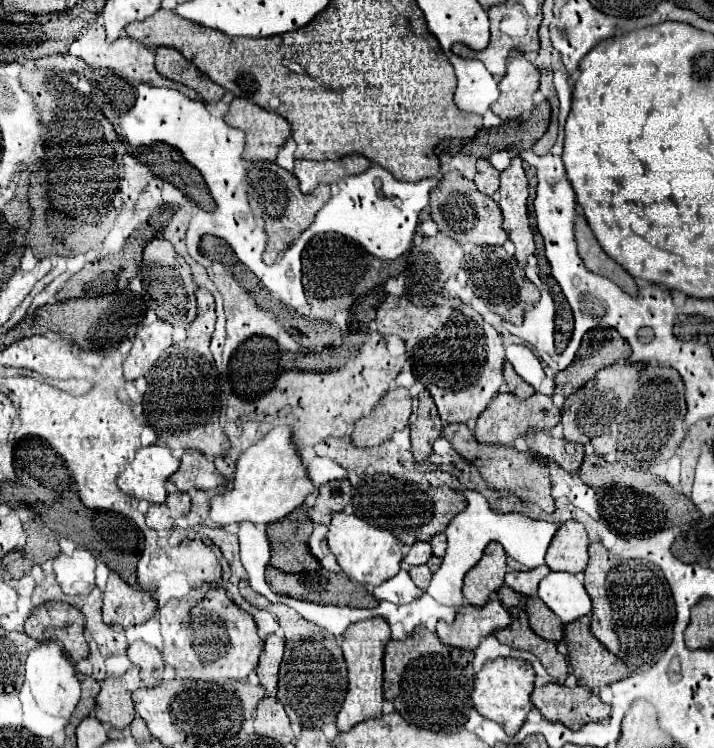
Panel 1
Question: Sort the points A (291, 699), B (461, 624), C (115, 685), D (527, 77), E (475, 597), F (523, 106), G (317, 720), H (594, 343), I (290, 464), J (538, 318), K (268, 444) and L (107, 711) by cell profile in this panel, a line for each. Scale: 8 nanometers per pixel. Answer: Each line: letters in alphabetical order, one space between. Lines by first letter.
A G
B
C L
D F
E
H
I K
J

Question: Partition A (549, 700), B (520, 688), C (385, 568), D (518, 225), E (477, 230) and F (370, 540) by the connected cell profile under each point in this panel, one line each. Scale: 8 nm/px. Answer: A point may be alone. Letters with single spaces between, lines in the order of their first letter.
A
B
C F
D
E

